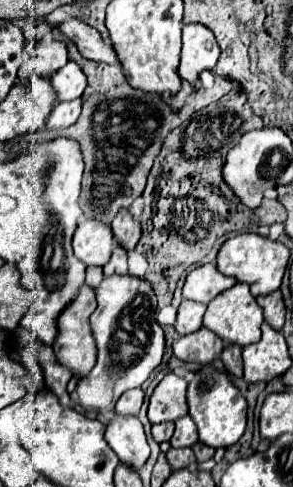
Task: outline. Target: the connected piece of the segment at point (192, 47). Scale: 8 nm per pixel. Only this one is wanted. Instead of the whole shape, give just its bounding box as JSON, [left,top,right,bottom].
[178,23,220,83]

